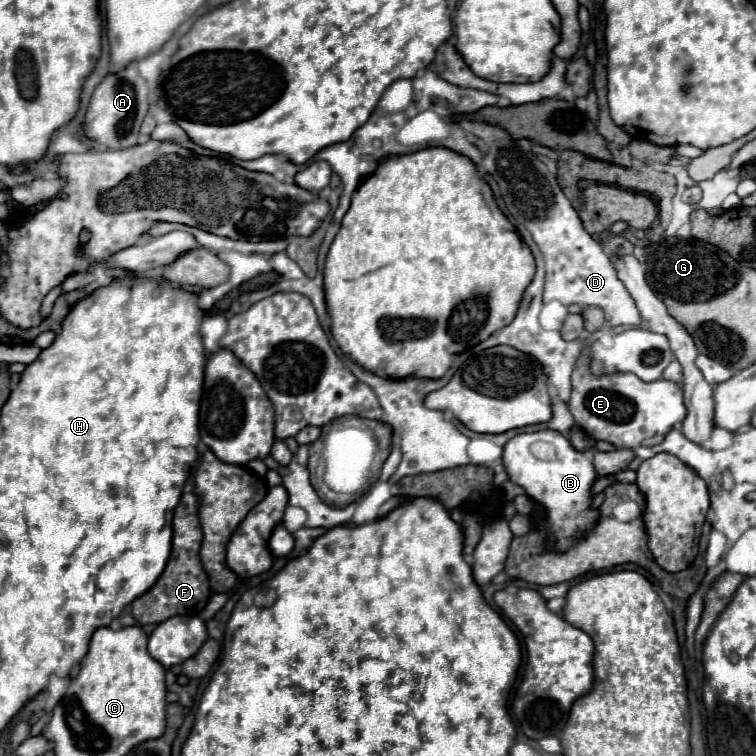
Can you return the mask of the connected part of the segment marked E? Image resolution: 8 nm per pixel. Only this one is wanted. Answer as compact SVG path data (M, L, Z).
M582 354L572 372L572 398L568 408L580 428L594 440L606 440L614 448L656 446L666 438L674 424L686 418L686 406L682 398L682 384L658 378L654 382L642 382L634 374L610 374L594 376L588 368L590 358Z

